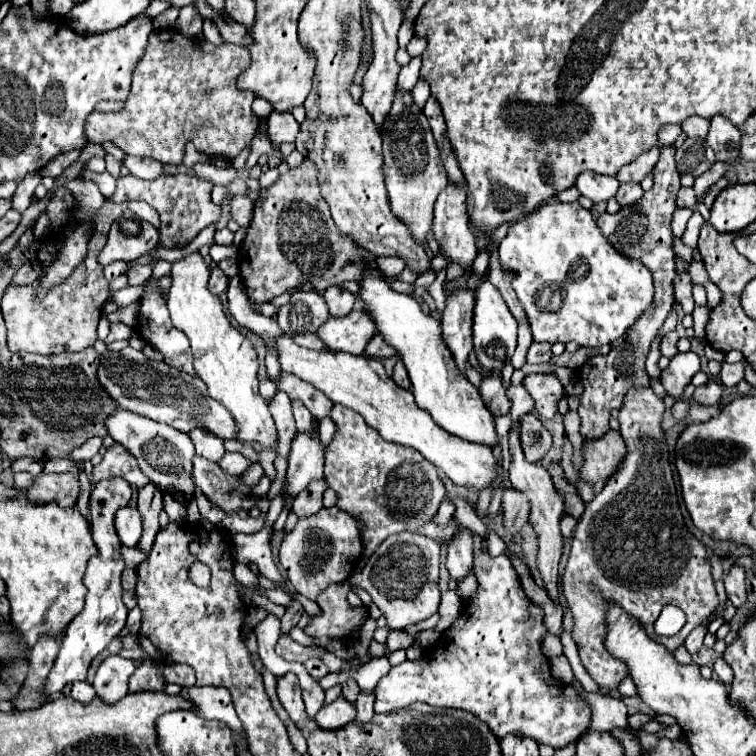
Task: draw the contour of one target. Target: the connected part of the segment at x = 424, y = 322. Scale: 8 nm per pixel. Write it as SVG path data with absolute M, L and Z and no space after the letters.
M360 256L360 262L364 270L362 280L358 282L360 290L356 296L362 300L364 312L376 322L378 334L402 358L412 382L412 394L416 398L416 404L422 410L428 410L434 422L442 426L446 432L470 442L496 448L498 436L494 428L494 418L488 414L478 394L478 388L472 382L468 382L468 378L456 368L454 356L442 340L440 320L426 314L416 302L416 298L394 292L384 272L378 266L372 266L368 258Z

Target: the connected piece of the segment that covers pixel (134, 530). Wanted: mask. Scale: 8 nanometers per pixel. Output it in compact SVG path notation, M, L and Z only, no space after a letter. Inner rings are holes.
M130 504L120 508L114 518L114 528L124 546L136 546L138 538L142 536L142 522L138 510Z

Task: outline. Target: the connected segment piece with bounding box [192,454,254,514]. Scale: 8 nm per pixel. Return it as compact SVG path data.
M194 456L192 460L192 480L194 484L212 500L216 502L226 514L236 514L236 510L252 510L254 502L242 498L242 494L246 490L250 490L250 486L240 486L240 476L232 476L226 474L218 464L202 458L202 456Z

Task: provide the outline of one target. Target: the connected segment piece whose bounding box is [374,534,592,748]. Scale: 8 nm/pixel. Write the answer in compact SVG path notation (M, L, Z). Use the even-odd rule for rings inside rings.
M472 534L472 540L478 592L468 602L468 606L464 606L460 620L454 622L442 634L442 638L430 650L424 652L420 660L404 660L378 682L374 708L378 714L388 714L392 710L406 708L414 702L462 708L466 712L476 712L476 716L482 718L498 738L502 738L502 734L508 732L522 732L528 738L534 738L536 742L562 748L568 742L576 740L590 726L590 706L580 698L574 686L566 686L552 678L550 662L542 654L542 638L548 632L544 626L544 610L526 596L510 560L506 556L492 558L484 548L486 542L482 536Z

